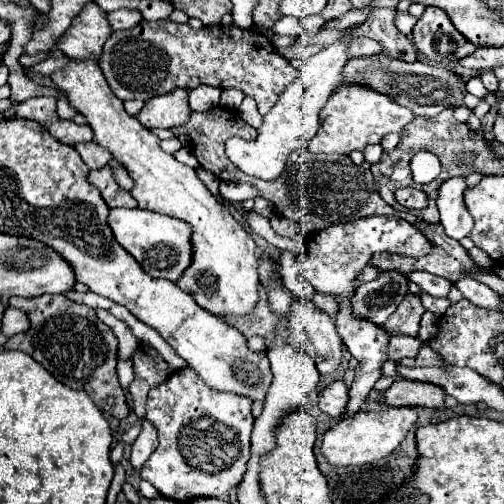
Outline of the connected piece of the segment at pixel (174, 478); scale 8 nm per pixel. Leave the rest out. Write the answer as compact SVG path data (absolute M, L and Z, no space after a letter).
M192 368L176 370L166 382L148 392L146 418L158 428L158 448L142 466L142 480L152 482L152 486L166 498L176 502L186 502L200 496L220 496L236 488L246 472L246 462L250 458L250 432L254 418L250 414L252 400L208 388Z

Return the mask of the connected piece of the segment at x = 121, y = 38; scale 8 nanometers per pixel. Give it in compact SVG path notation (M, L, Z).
M142 20L138 26L130 30L116 30L104 44L104 54L100 60L100 68L112 88L112 92L120 100L148 100L158 94L166 94L174 88L196 88L198 84L212 84L218 88L240 88L246 96L256 98L260 114L268 114L268 110L276 104L282 88L298 78L298 70L274 52L274 46L260 32L240 30L238 26L206 26L200 30L190 28L188 24L174 24L170 20L146 22Z

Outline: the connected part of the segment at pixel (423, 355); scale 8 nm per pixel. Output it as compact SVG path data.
M424 342L418 350L418 356L416 358L402 358L398 362L400 366L408 366L408 368L416 368L416 366L434 366L434 364L442 364L442 358L438 352L434 352L430 348L428 342Z

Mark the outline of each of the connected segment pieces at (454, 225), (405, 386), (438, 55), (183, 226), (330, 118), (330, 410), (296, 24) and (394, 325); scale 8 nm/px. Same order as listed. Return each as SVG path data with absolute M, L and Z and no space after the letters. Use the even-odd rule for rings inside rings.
M464 176L448 178L438 188L436 204L440 210L440 222L446 234L452 236L454 240L462 240L474 228L474 218L470 216L464 204L464 190L466 190Z
M396 380L384 394L384 400L394 406L410 406L410 408L432 408L444 410L446 392L436 384L422 384L414 380Z
M428 6L424 14L418 18L412 30L412 38L418 52L424 58L434 60L438 64L458 62L476 50L476 46L470 44L470 40L466 40L454 28L446 12L434 6Z
M112 208L108 224L116 240L138 260L138 264L152 278L166 278L170 282L178 282L186 268L192 264L192 226L184 220L142 208Z
M342 84L332 92L320 112L320 132L310 140L310 152L350 154L370 144L380 144L386 134L400 134L414 120L414 112L390 96L374 92L364 84Z
M336 380L332 382L326 390L322 390L318 406L322 412L326 412L332 418L340 418L346 412L346 406L350 402L350 394L348 388L344 386L344 382Z
M282 16L278 20L278 24L272 26L272 32L276 32L276 34L288 34L292 38L296 38L298 34L302 34L302 30L304 30L302 22L298 18L292 18L292 16Z
M408 294L402 300L402 304L398 306L398 310L390 316L390 320L386 320L384 328L388 330L388 334L418 336L418 328L420 328L420 320L422 320L424 312L426 312L426 308L422 306L420 296Z

